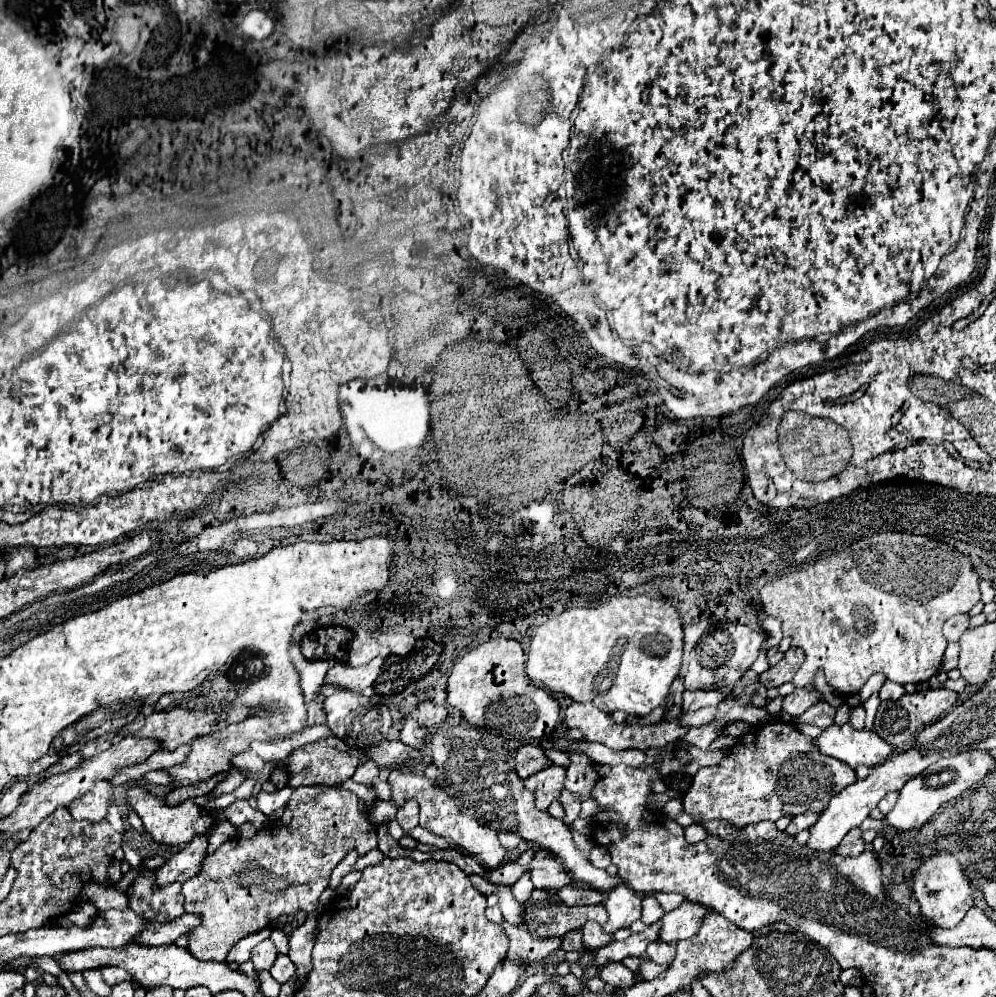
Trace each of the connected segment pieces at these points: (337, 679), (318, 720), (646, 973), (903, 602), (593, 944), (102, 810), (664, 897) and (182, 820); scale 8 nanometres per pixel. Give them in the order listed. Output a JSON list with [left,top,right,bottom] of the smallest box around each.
[[328,658,382,692],[308,698,326,726],[639,959,669,980],[758,530,980,696],[582,920,612,948],[68,782,114,822],[644,892,684,912],[128,788,214,846]]

